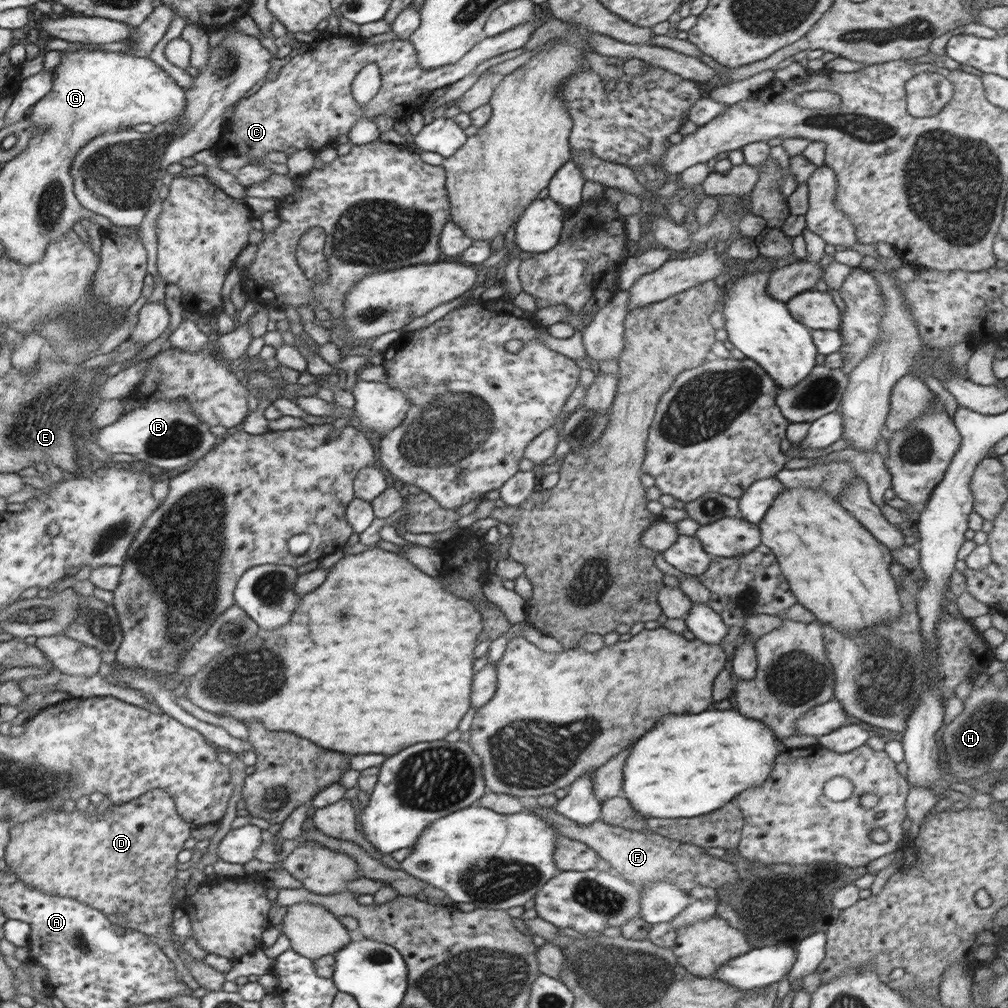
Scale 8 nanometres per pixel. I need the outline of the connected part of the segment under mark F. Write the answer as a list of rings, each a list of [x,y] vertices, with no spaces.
[[[539,805],[534,809],[524,808],[524,810],[542,816],[560,835],[568,836],[592,847],[604,863],[611,864],[614,874],[620,874],[634,886],[648,885],[654,880],[670,881],[688,893],[698,884],[716,889],[738,878],[738,874],[728,862],[705,854],[704,848],[699,844],[674,841],[651,831],[625,829],[609,825],[602,820],[594,821],[592,826],[578,826],[573,820],[558,814],[558,811]]]

